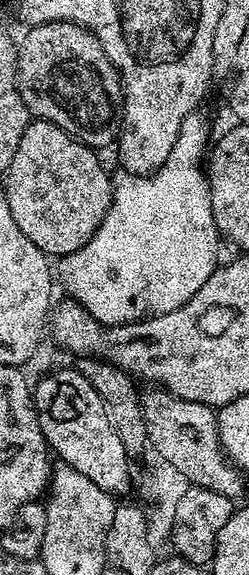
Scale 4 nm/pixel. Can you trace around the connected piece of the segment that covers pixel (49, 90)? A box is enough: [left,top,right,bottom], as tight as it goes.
[16,22,124,148]

